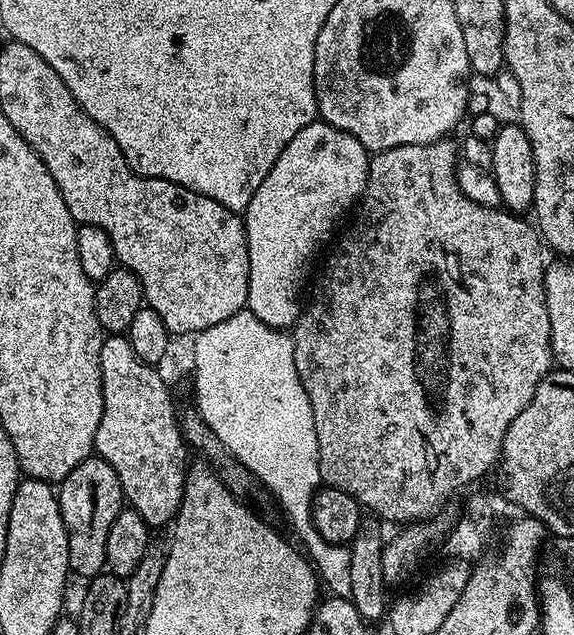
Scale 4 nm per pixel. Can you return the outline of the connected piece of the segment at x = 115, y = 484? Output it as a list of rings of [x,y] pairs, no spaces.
[[[91,455],[57,486],[58,506],[68,535],[70,568],[83,579],[91,579],[106,569],[106,544],[112,519],[124,507],[122,484],[116,471],[102,457]]]

